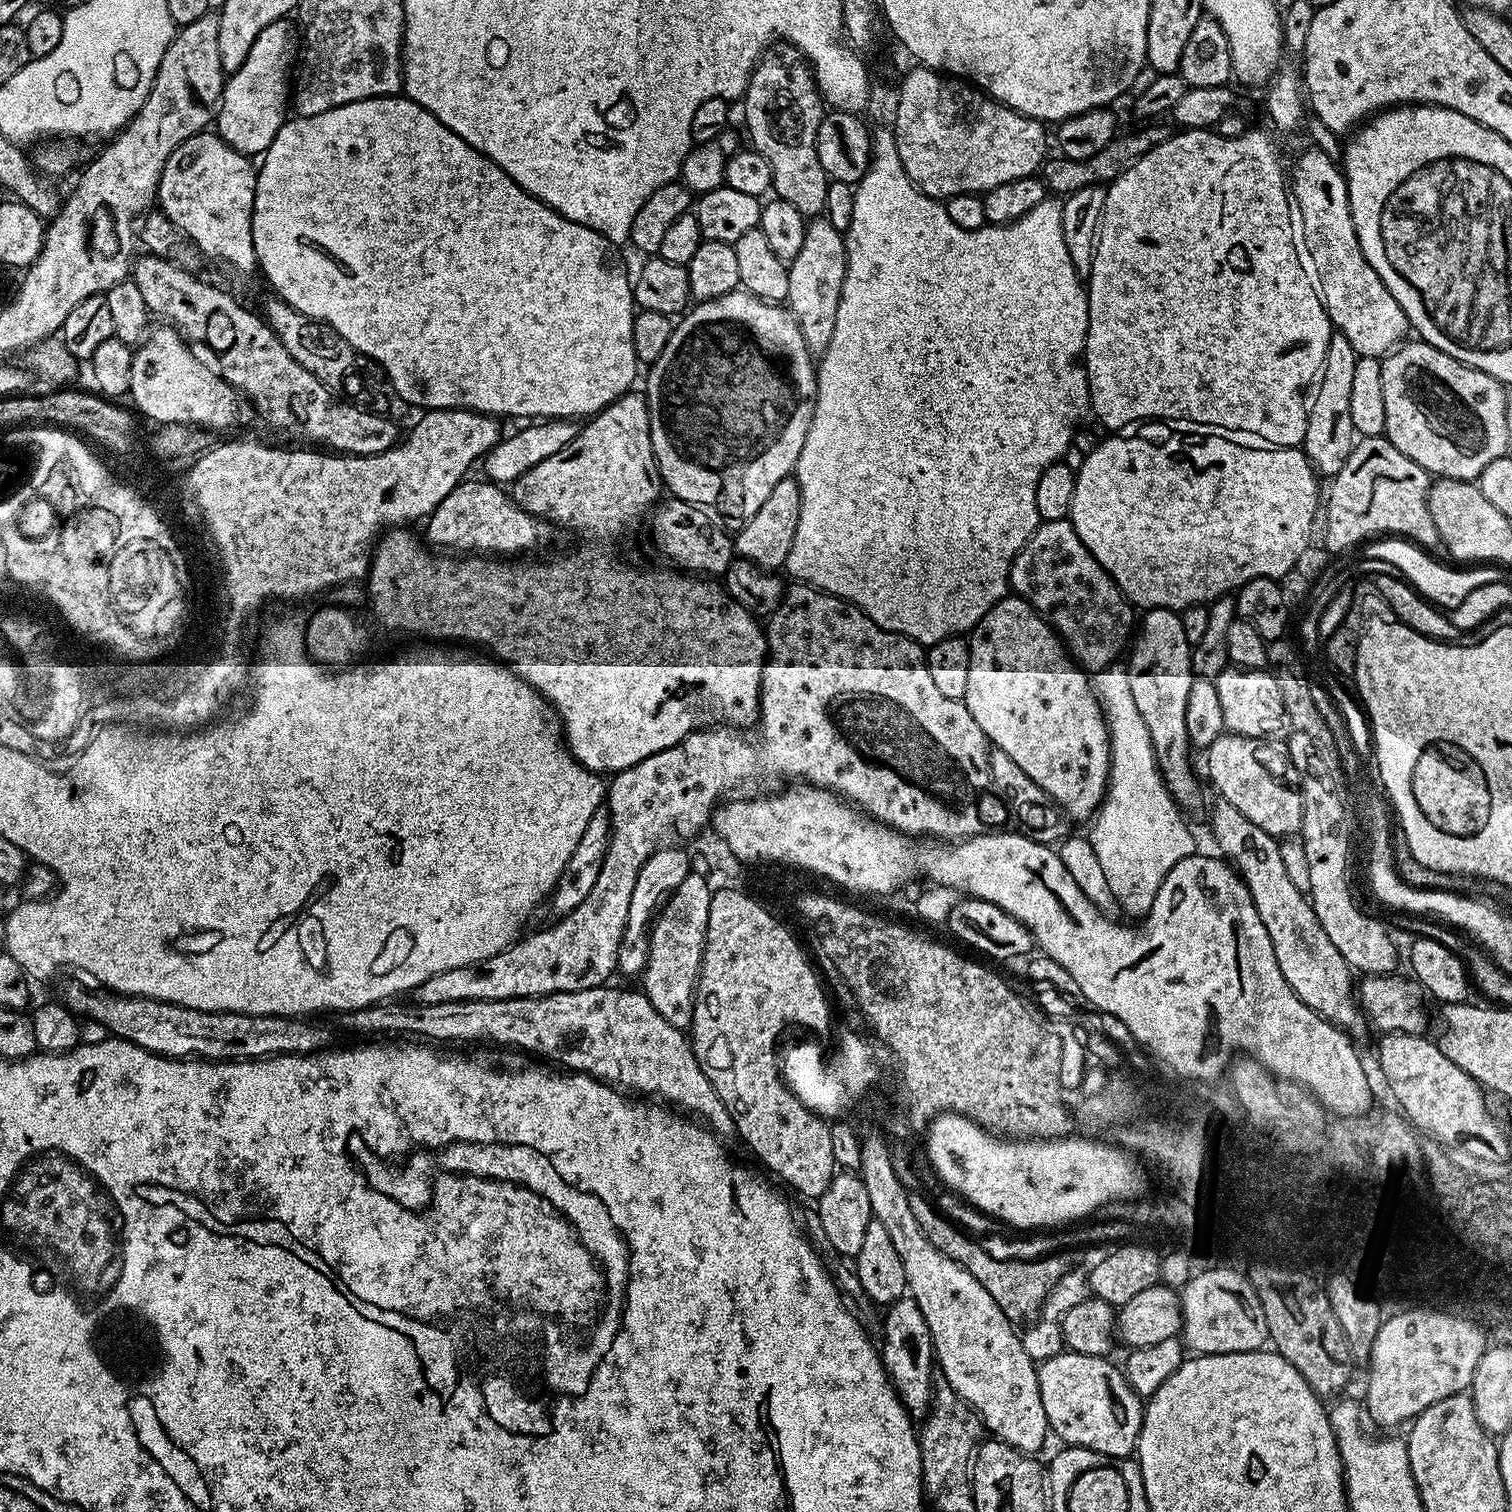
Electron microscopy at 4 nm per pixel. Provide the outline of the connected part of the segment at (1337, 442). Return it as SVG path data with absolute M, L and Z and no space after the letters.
M1333 334L1328 343L1324 366L1320 370L1318 383L1315 385L1316 397L1311 397L1308 404L1308 425L1306 426L1306 438L1302 445L1302 451L1308 456L1308 461L1316 469L1321 477L1331 478L1346 466L1346 458L1355 450L1358 443L1358 433L1354 426L1354 417L1350 415L1350 385L1354 383L1354 366L1357 362L1357 354L1354 346L1350 346L1350 338L1339 334Z

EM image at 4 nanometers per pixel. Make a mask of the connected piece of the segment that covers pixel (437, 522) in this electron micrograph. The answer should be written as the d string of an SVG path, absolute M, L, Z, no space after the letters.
M484 478L472 479L461 480L460 485L450 490L450 494L446 494L446 498L442 498L442 502L438 502L431 516L427 517L429 545L437 544L432 546L452 554L491 554L496 558L516 558L519 557L516 556L519 552L532 552L547 542L550 528L545 521L519 508L515 500L499 483L489 482Z

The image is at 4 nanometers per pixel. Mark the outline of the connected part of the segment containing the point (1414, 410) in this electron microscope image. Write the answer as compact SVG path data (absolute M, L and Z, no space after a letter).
M1404 342L1395 352L1383 357L1382 398L1384 399L1383 435L1406 458L1418 462L1429 474L1446 480L1475 481L1494 458L1505 455L1508 448L1506 402L1510 399L1505 385L1490 374L1456 360L1449 352L1438 350L1423 342Z

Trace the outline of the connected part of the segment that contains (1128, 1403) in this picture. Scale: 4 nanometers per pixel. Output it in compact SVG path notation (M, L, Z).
M1062 1350L1058 1355L1052 1356L1049 1360L1039 1361L1036 1377L1038 1378L1038 1390L1042 1394L1042 1410L1046 1410L1046 1418L1048 1419L1048 1427L1053 1437L1064 1440L1065 1445L1074 1448L1088 1448L1097 1457L1100 1456L1116 1456L1115 1458L1128 1458L1135 1453L1136 1439L1140 1433L1140 1427L1144 1421L1144 1406L1145 1401L1139 1396L1136 1391L1128 1385L1128 1379L1124 1376L1123 1371L1119 1367L1116 1368L1111 1364L1111 1359L1103 1356L1087 1356L1086 1354L1078 1354L1071 1350Z

